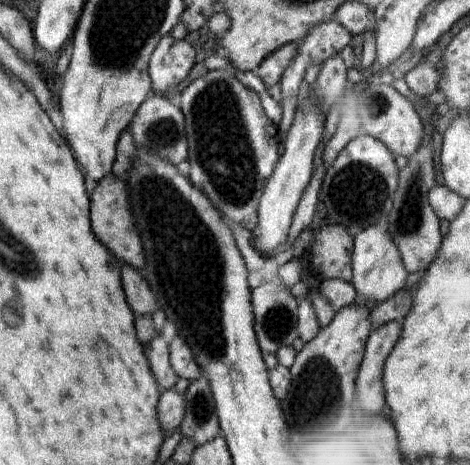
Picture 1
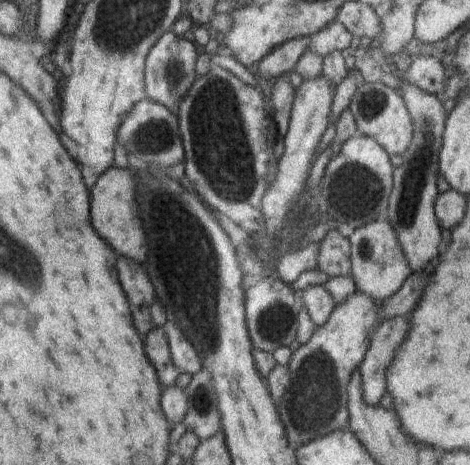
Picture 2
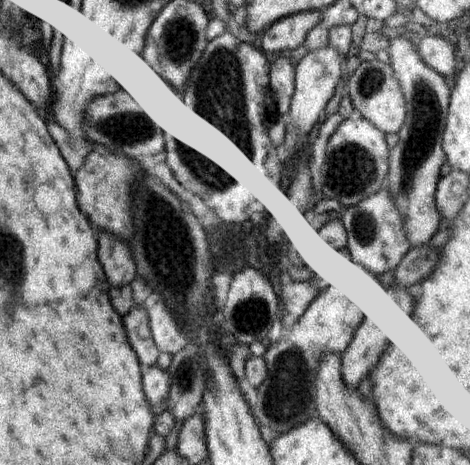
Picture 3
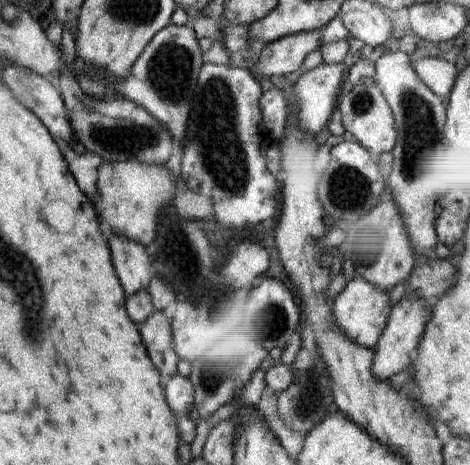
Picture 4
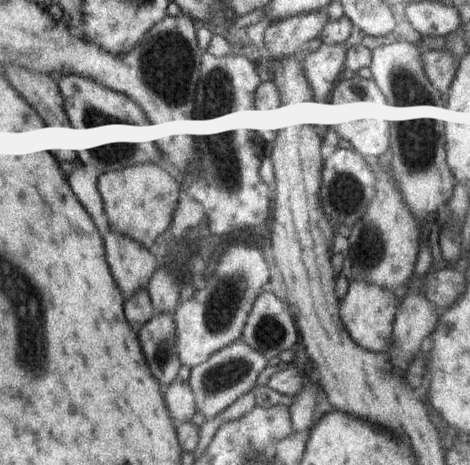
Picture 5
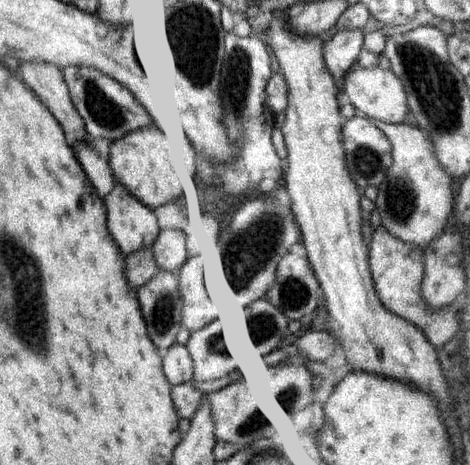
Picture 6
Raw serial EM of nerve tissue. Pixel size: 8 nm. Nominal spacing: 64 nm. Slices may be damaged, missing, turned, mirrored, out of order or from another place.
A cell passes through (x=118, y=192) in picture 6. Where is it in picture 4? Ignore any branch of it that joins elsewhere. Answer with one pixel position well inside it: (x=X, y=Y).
(x=136, y=269)

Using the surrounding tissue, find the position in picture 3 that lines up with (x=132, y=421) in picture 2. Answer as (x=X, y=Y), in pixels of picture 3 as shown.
(x=110, y=406)

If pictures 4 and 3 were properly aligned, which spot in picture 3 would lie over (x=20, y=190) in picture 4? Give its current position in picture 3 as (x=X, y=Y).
(x=6, y=172)

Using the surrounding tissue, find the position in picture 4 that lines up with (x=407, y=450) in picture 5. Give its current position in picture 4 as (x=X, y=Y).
(x=407, y=444)

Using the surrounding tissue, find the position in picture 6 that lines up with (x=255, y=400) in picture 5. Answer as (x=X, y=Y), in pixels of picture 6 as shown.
(x=272, y=365)

